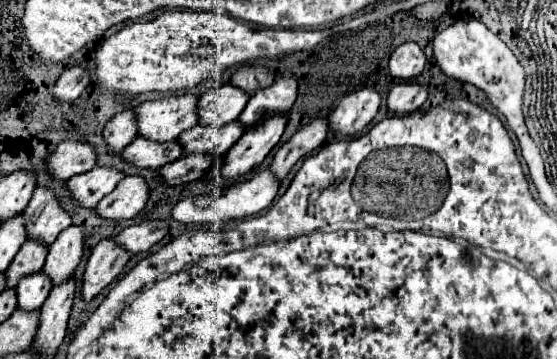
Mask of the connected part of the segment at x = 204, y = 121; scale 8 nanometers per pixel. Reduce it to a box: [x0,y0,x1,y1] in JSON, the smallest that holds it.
[199,83,249,125]

